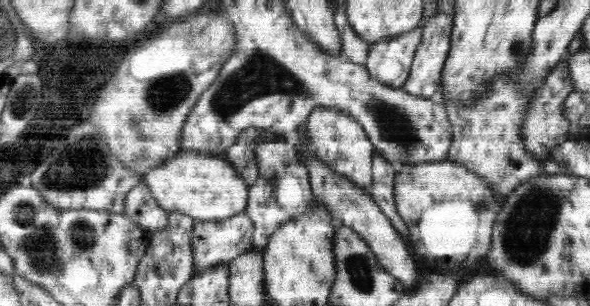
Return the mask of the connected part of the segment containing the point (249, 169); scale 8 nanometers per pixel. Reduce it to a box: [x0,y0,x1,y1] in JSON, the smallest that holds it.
[224,127,277,186]

